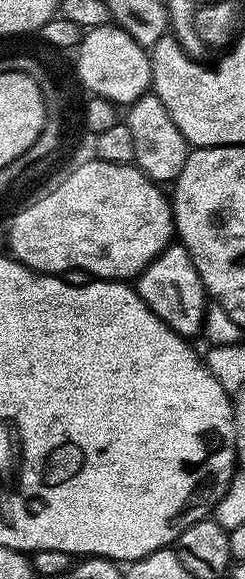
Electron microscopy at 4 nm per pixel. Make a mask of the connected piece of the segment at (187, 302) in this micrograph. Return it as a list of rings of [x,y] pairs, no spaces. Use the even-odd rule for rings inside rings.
[[[179,243],[168,245],[140,272],[135,278],[136,294],[172,328],[177,335],[185,339],[200,337],[204,327],[205,310],[210,305],[210,298],[204,292],[204,284],[194,267],[194,259],[190,259],[188,247]]]

